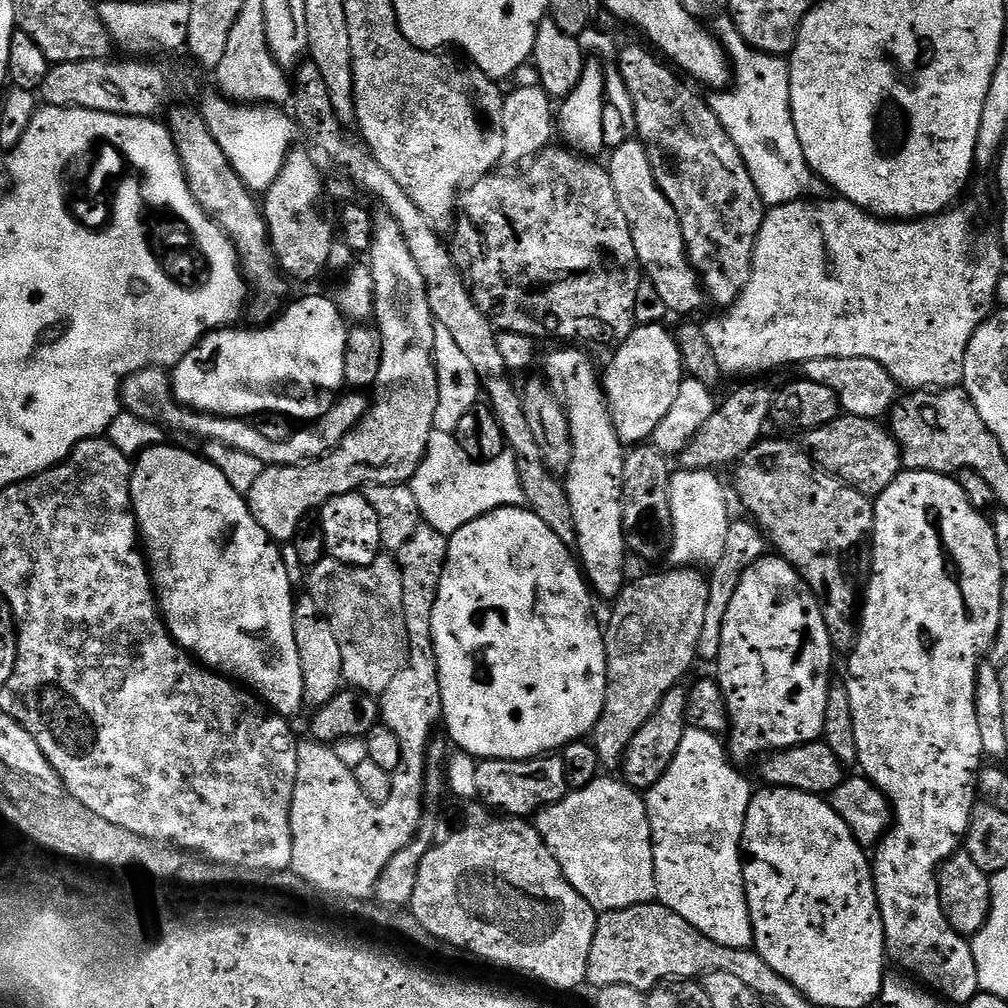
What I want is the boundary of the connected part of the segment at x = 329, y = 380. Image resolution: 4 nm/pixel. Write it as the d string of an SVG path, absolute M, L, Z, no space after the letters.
M331 295L304 296L285 307L279 317L263 326L225 326L209 332L171 369L172 389L180 403L210 416L255 418L261 412L281 412L296 422L311 422L326 414L345 387L344 363L349 325Z

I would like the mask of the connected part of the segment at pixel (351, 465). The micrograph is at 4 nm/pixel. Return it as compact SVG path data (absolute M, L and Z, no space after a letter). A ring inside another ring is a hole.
M383 210L375 213L372 245L368 248L366 259L366 266L374 278L374 324L382 334L382 367L374 389L376 400L374 396L374 403L369 407L368 413L361 418L354 430L344 435L342 442L329 456L309 460L298 466L274 464L265 467L258 482L250 486L246 493L248 509L252 511L262 530L266 530L268 537L277 542L295 541L296 531L307 518L308 512L315 513L323 508L330 498L347 492L360 492L371 484L408 484L423 461L427 442L436 427L434 414L438 414L440 391L434 355L434 334L438 325L432 317L430 302L426 298L426 282L410 255L406 238L402 238L402 226L398 226L398 222L394 222L394 218Z

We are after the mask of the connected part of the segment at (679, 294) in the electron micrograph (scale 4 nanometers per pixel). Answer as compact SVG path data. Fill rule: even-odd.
M629 138L622 146L611 149L609 160L606 160L608 169L608 179L614 186L614 194L618 211L625 220L628 221L628 231L632 233L636 258L640 262L641 269L652 279L652 288L656 291L656 296L672 312L696 312L703 304L706 304L706 293L704 286L700 282L700 277L692 269L692 263L688 261L688 251L682 238L682 226L674 206L662 194L662 190L657 187L652 163L648 157L648 152L644 149L643 143L639 139Z

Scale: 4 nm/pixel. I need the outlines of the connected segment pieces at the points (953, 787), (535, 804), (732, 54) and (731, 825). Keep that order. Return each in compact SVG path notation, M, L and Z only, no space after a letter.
M911 470L901 471L898 478L894 478L894 482L890 482L890 486L886 486L886 490L882 490L882 494L875 497L874 500L874 526L870 537L870 568L872 564L872 577L869 578L868 584L866 580L866 591L862 596L862 615L858 620L858 635L856 637L856 646L851 649L848 660L848 680L846 679L846 687L850 694L850 714L854 714L854 738L858 742L858 758L856 764L859 771L867 777L868 781L873 784L878 790L885 793L891 801L892 810L894 813L894 823L880 840L878 847L874 852L874 863L872 866L872 877L876 883L876 897L880 903L880 913L882 914L882 922L884 923L884 951L887 959L892 960L897 964L897 969L903 970L909 977L915 978L921 985L927 986L933 993L939 994L945 1001L953 1000L956 1004L967 1006L976 994L980 992L980 983L978 982L978 970L974 962L974 954L972 953L971 943L965 937L962 937L953 930L950 922L946 922L946 914L942 914L942 902L940 901L940 865L945 860L949 860L955 852L961 851L962 845L965 843L968 835L968 827L970 826L970 818L972 810L978 803L978 777L982 767L982 757L984 756L984 747L982 746L982 734L978 734L978 717L975 709L976 696L976 679L979 678L980 665L985 663L986 657L991 653L993 644L996 643L996 635L998 634L998 626L1000 625L1000 615L1002 614L1002 590L1006 587L1006 573L1002 570L1002 562L1000 561L1000 551L998 550L998 542L996 541L996 529L990 523L989 517L983 512L974 510L974 506L970 506L970 498L966 498L966 494L962 490L959 479L953 478L951 475L943 472L913 472Z
M559 754L535 756L532 760L481 760L477 768L479 803L504 818L532 818L552 804L562 802L570 789Z
M724 18L721 22L720 32L718 39L728 54L734 83L727 90L717 91L713 95L716 97L711 97L710 103L714 114L718 114L718 122L722 122L726 134L730 134L734 146L738 146L738 152L746 162L746 170L750 170L750 178L754 178L754 186L758 186L758 194L768 206L823 197L826 185L806 162L806 154L802 154L802 142L798 142L798 130L794 130L794 118L790 110L789 65L779 56L771 56L759 52L757 48L751 48L742 39L736 23L730 18Z
M685 727L670 770L662 774L656 785L647 789L646 803L654 850L656 900L674 910L678 918L686 918L694 930L706 934L706 938L714 942L731 948L752 948L754 930L744 889L742 845L746 810L752 801L754 787L735 767L739 768L730 759L729 749L721 737L706 734L706 730Z

